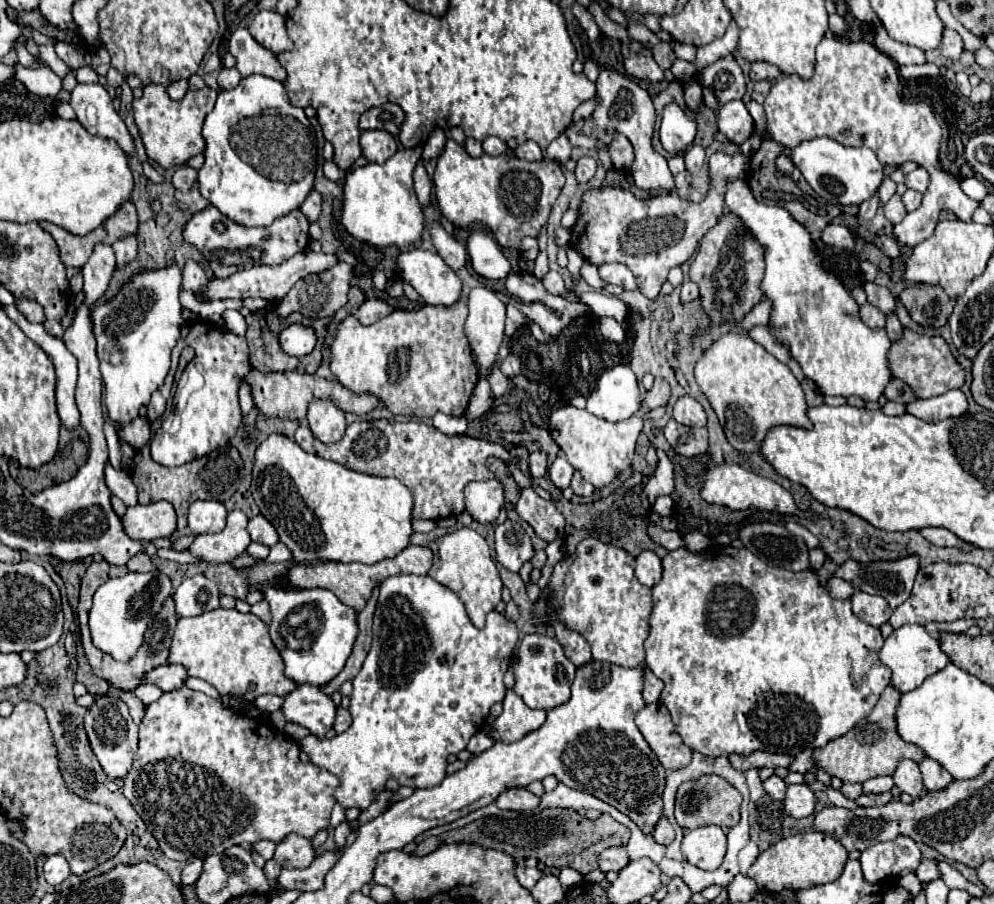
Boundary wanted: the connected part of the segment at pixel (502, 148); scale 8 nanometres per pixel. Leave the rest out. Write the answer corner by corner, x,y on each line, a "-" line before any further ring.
487,137
487,139
483,141
483,151
485,151
487,155
501,155
501,153
507,151
507,145
501,143
499,137

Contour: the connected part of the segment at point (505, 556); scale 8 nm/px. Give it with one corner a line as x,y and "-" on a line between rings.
507,519
495,527
495,553
503,567
517,573
521,565
533,557
535,551
525,529
517,521

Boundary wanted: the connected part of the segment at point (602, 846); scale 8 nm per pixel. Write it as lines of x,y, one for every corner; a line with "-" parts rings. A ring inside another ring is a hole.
543,809
537,815
527,815
527,817
517,817
517,819
499,819
499,817
485,817
479,821
473,821
461,829
447,831
439,837
427,837
423,839
415,855
429,855
443,843
477,843
481,847
491,847
503,853
509,853
515,857
519,863
521,859
535,857
547,867
573,867
579,873
587,875
589,871
597,869
597,859
599,853
609,849
609,847
619,847
629,841
629,829
621,823
617,823
611,815
603,813
599,819
589,821
587,817
579,815
573,809
-
539,817
539,819
537,819

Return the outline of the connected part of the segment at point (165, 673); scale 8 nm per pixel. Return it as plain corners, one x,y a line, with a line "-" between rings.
161,665
155,667
151,673
147,673
145,681
159,685
163,691
173,691
183,687
185,677
187,677
187,669
183,665

